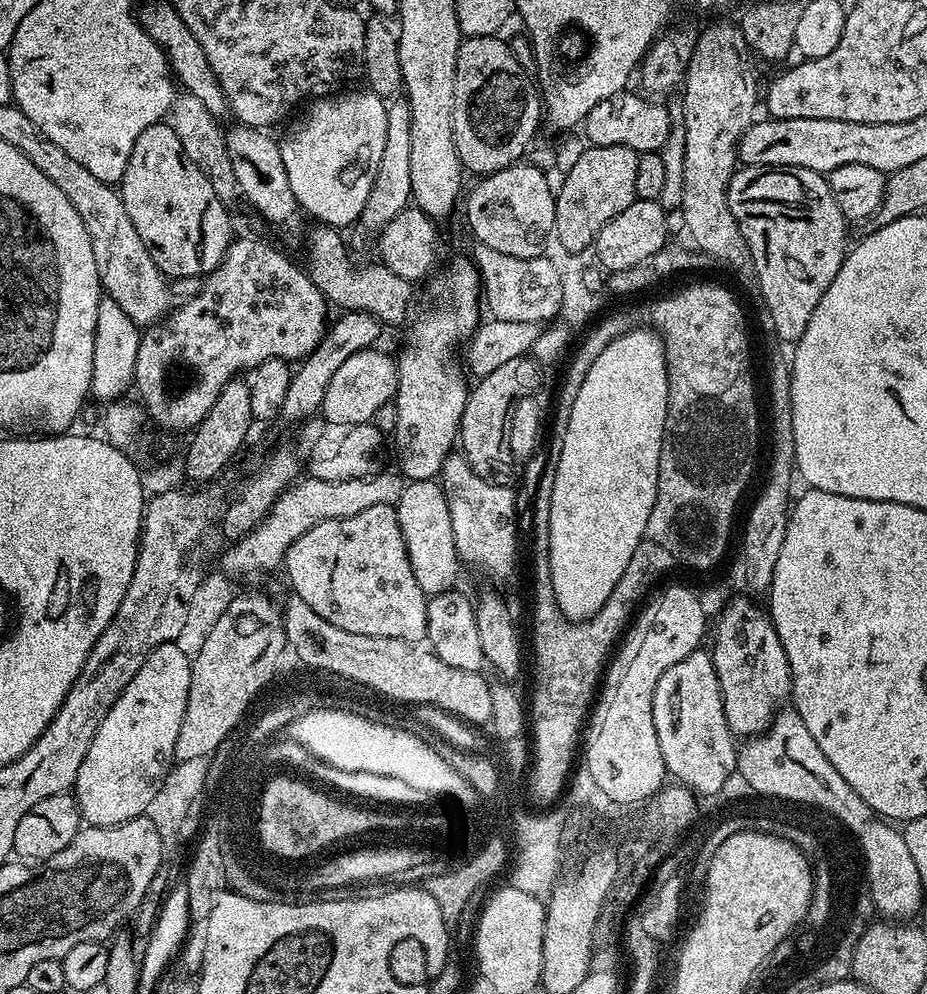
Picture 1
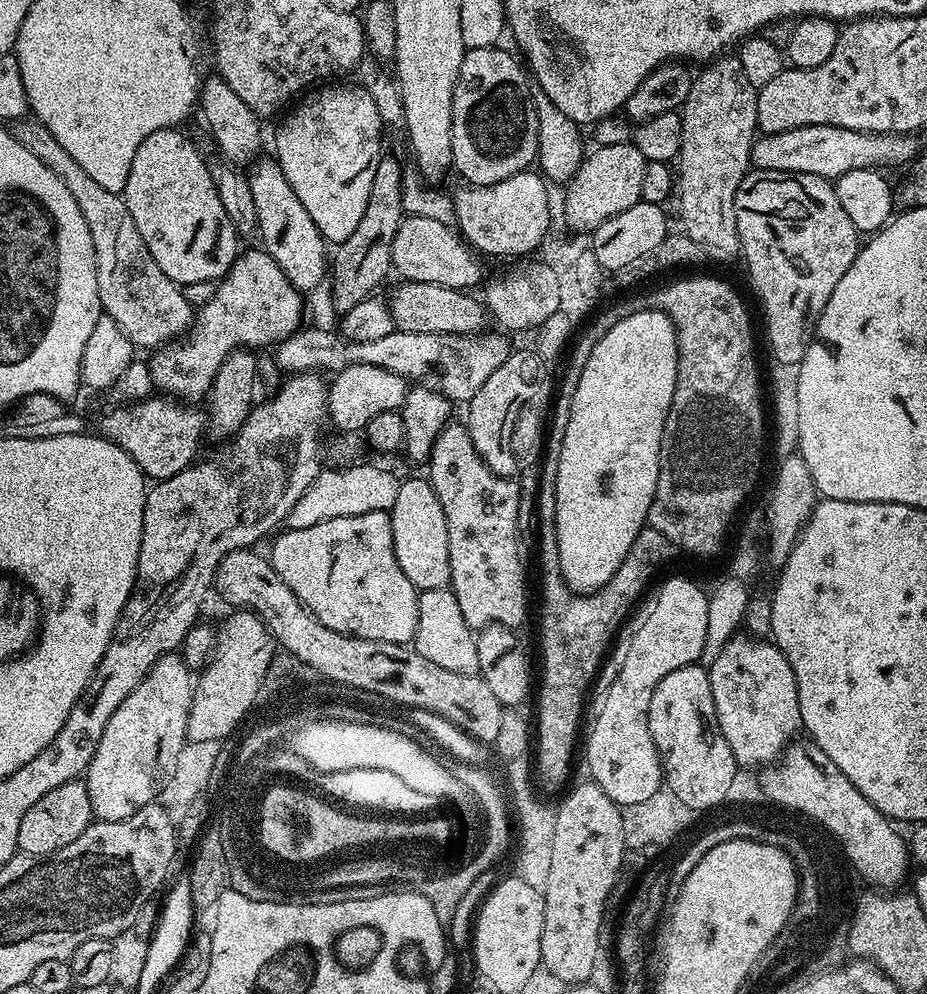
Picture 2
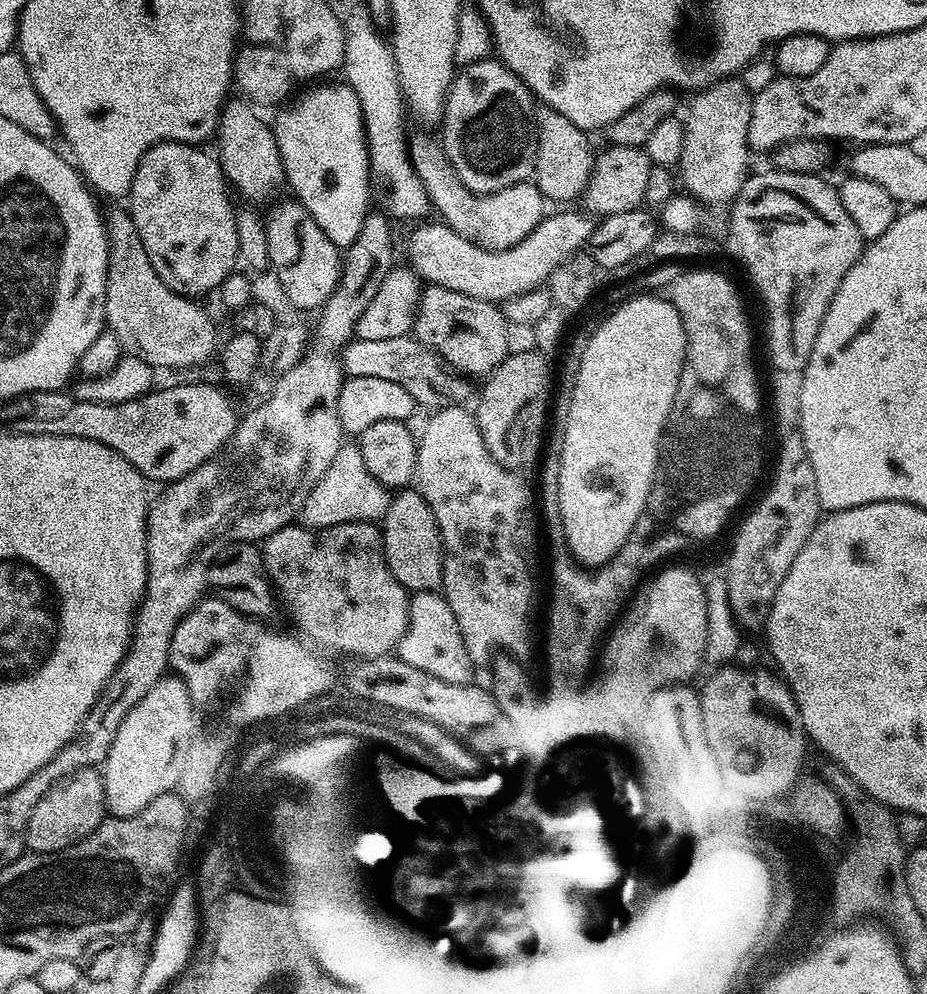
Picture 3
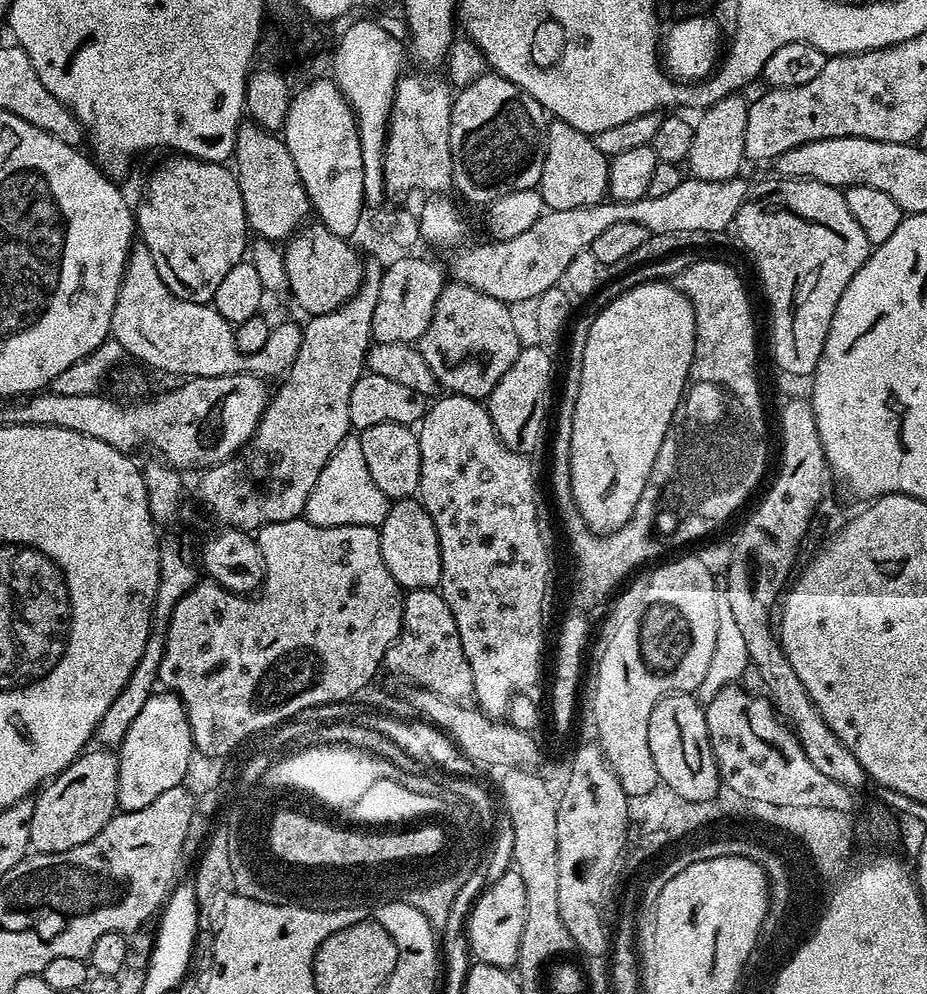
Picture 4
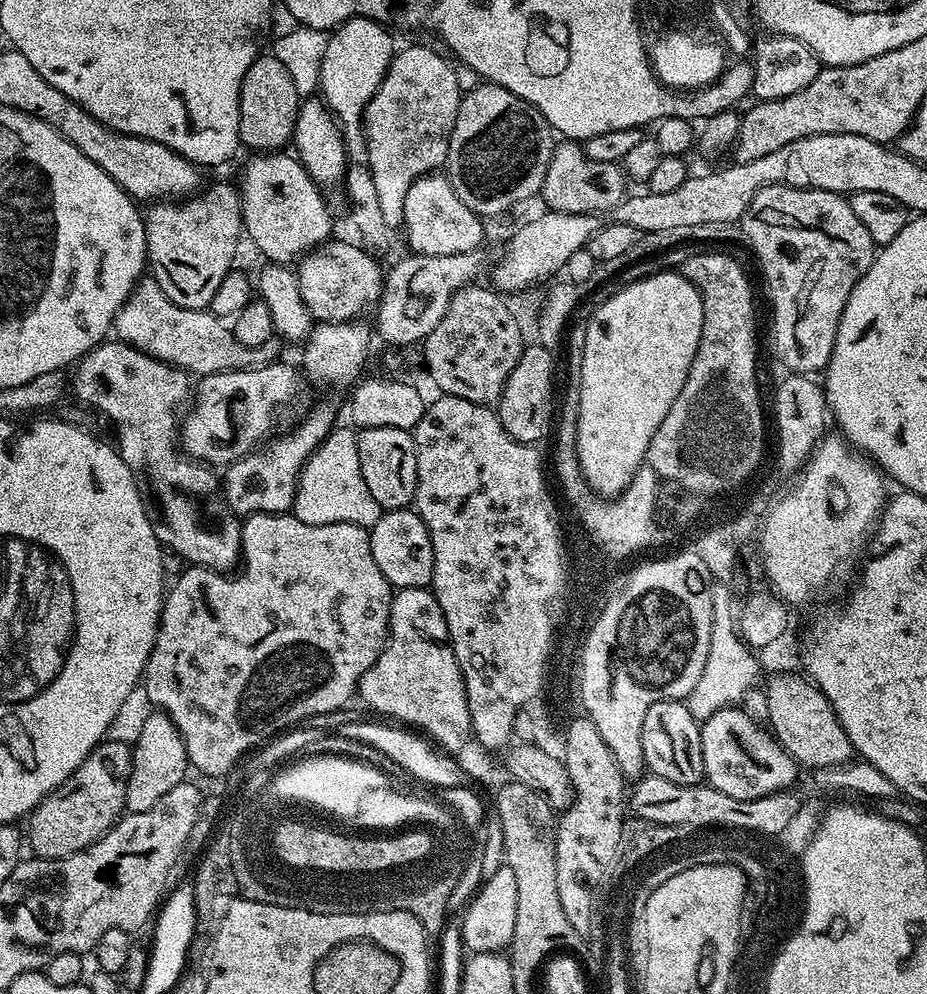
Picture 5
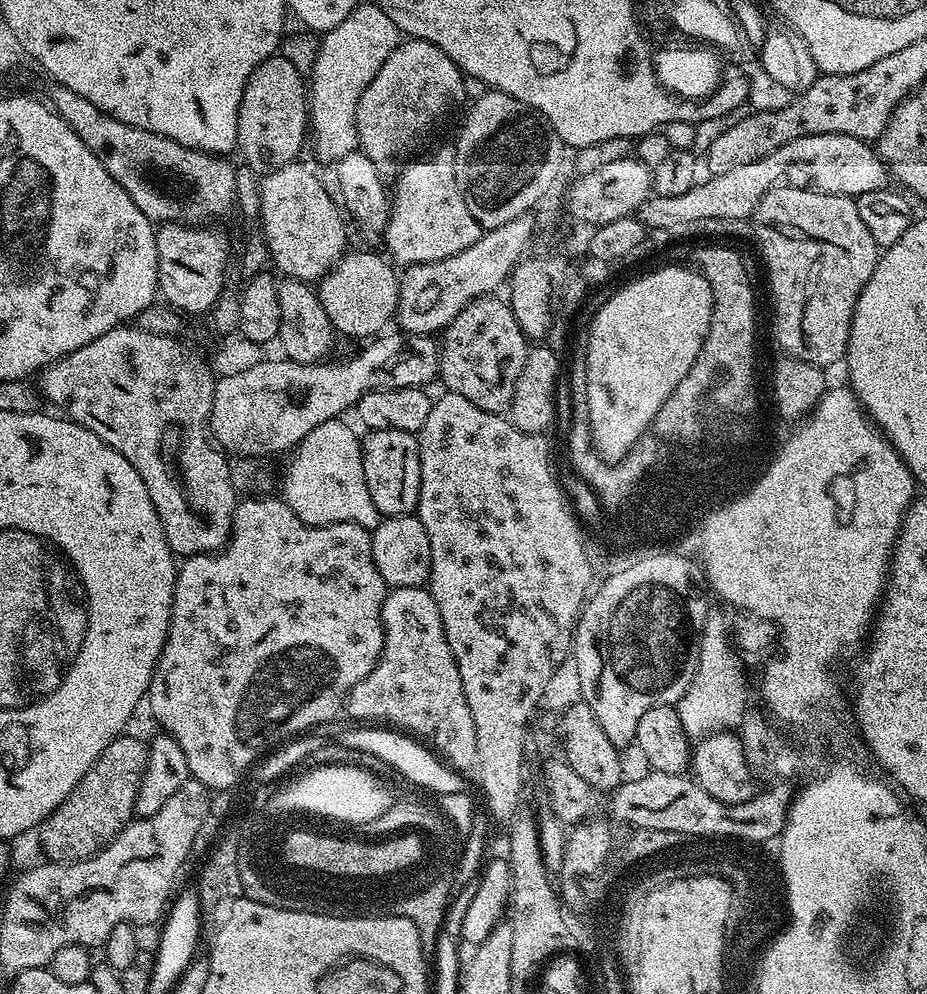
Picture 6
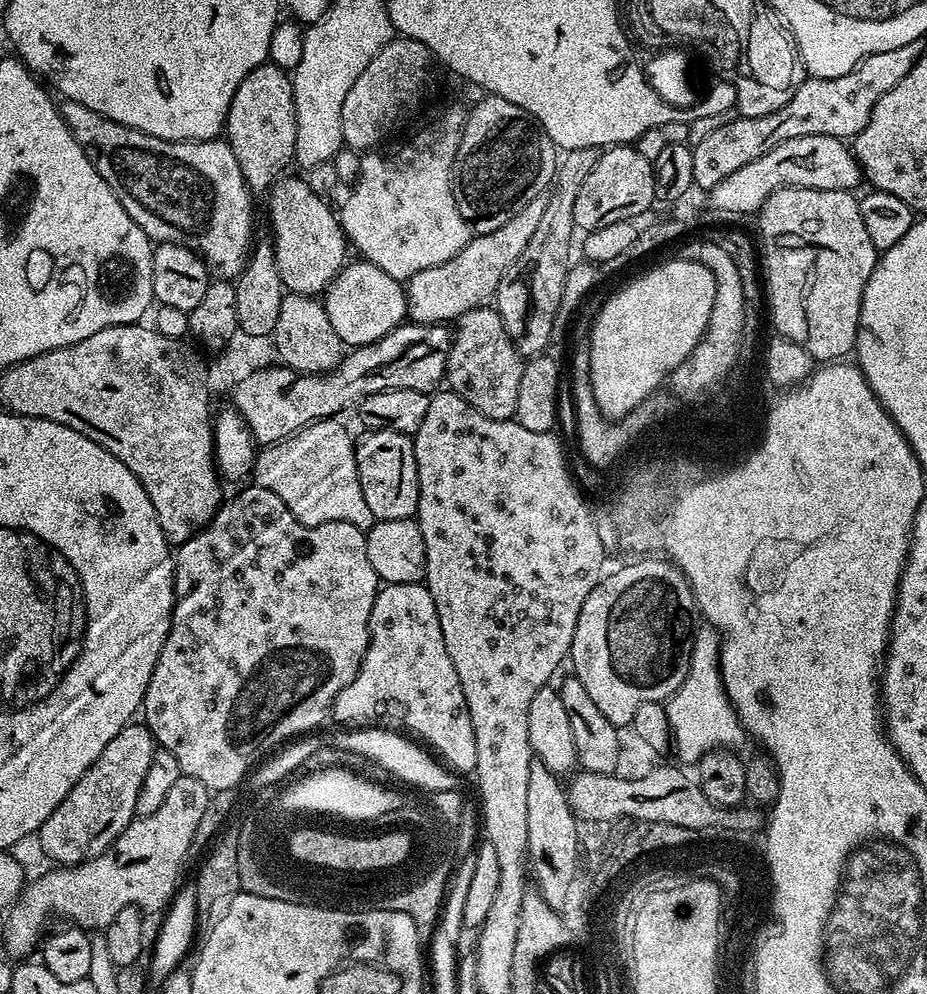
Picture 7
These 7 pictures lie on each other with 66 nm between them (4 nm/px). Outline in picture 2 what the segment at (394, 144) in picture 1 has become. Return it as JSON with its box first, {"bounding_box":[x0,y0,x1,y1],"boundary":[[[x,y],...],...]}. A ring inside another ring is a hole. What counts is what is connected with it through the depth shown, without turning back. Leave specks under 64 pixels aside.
{"bounding_box":[330,155,404,313],"boundary":[[[381,155],[374,170],[374,182],[370,186],[370,198],[366,198],[366,210],[354,234],[335,245],[330,256],[330,284],[332,280],[332,304],[337,313],[349,312],[358,302],[369,299],[372,292],[393,271],[392,247],[394,234],[398,234],[400,221],[404,219],[404,168],[394,157]]]}

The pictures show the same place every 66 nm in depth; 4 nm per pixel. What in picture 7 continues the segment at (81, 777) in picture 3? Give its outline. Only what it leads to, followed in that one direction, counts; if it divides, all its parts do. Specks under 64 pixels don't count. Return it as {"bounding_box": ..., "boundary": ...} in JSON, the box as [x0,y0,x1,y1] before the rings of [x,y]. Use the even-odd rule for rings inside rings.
{"bounding_box":[39,722,158,866],"boundary":[[[143,722],[127,724],[110,740],[104,753],[86,770],[70,794],[42,822],[39,835],[49,858],[60,866],[85,864],[98,858],[137,819],[136,807],[156,763],[158,745]]]}

